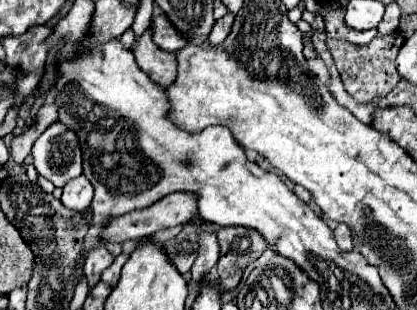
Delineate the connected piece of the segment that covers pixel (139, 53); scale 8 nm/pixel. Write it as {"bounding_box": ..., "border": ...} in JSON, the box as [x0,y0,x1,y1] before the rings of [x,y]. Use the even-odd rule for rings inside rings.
{"bounding_box":[134,28,176,86],"border":[[[146,28],[140,38],[134,42],[134,56],[138,66],[160,86],[168,86],[176,78],[176,56],[164,52],[152,44],[152,28]]]}

